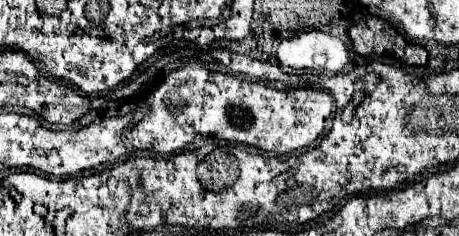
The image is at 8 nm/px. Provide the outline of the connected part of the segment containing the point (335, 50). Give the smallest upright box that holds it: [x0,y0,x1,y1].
[277,30,349,72]

